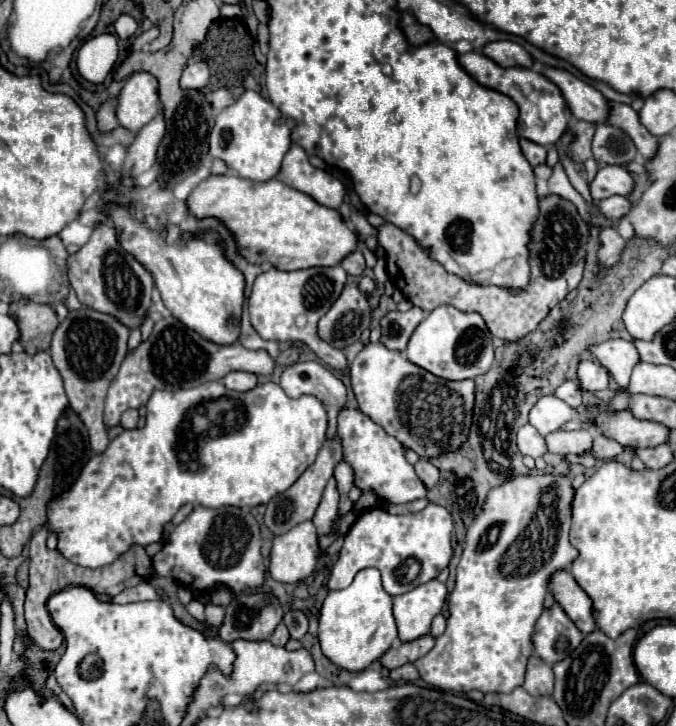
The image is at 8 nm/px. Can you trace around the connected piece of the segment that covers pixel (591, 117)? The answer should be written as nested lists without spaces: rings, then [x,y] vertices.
[[[546,68],[544,76],[562,90],[570,110],[578,120],[608,122],[608,100],[598,90],[564,70]]]

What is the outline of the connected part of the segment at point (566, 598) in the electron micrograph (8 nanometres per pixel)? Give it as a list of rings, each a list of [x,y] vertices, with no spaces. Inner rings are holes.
[[[556,570],[556,574],[552,574],[550,592],[554,594],[554,600],[562,606],[562,610],[568,614],[568,618],[580,628],[582,634],[590,634],[592,630],[596,630],[592,618],[592,600],[576,584],[568,570]]]

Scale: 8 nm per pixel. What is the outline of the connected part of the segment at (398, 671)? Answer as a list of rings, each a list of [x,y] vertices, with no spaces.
[[[404,664],[400,668],[394,668],[390,672],[390,678],[394,682],[416,682],[420,678],[420,674],[418,674],[418,670],[416,670],[414,664]]]

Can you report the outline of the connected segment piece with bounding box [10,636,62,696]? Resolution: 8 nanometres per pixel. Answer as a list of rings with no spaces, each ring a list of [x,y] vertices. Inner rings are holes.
[[[22,636],[22,642],[26,646],[24,654],[22,654],[22,670],[20,676],[12,676],[10,678],[10,692],[12,690],[20,690],[20,686],[32,686],[36,690],[36,694],[40,696],[48,696],[46,692],[46,678],[54,672],[62,650],[40,650],[40,646],[36,646],[36,642],[32,642],[30,636]]]

